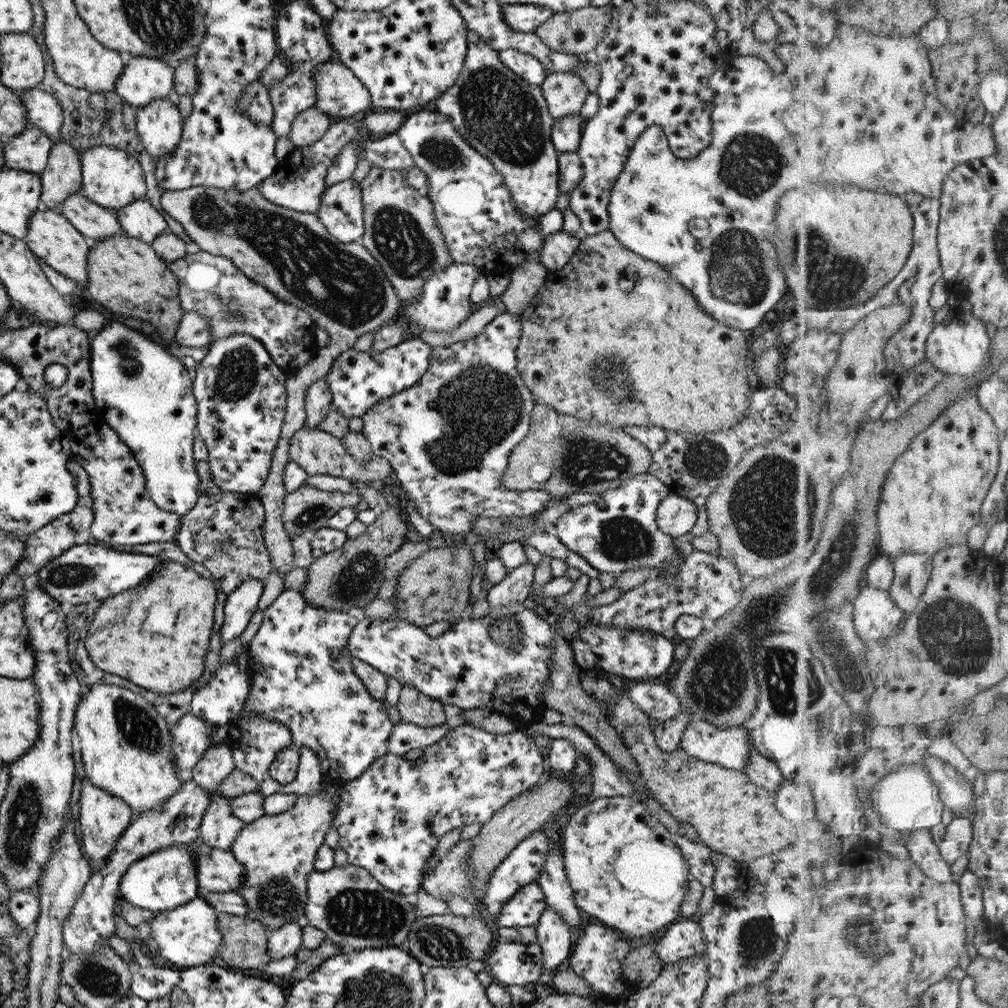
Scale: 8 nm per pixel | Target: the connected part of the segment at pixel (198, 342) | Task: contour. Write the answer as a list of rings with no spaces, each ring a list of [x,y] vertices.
[[[194,310],[183,313],[174,332],[174,342],[191,349],[204,347],[210,339],[208,322]]]

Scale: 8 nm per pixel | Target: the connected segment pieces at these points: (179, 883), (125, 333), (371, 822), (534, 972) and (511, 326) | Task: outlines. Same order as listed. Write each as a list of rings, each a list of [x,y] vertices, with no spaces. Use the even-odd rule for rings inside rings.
[[[174,844],[132,862],[121,876],[119,897],[129,904],[152,912],[168,911],[196,897],[194,854],[188,844]]]
[[[115,319],[105,323],[98,332],[90,334],[89,352],[94,405],[103,413],[104,422],[134,454],[134,460],[145,480],[149,500],[163,512],[173,512],[179,518],[184,516],[199,497],[199,482],[192,456],[192,442],[196,437],[196,400],[192,392],[192,374],[185,370],[181,359],[169,353],[165,345]]]
[[[458,725],[452,728],[446,736],[442,737],[438,742],[426,746],[423,749],[423,754],[415,760],[406,760],[402,755],[394,755],[386,752],[375,758],[357,778],[342,783],[334,798],[334,806],[336,807],[332,812],[332,826],[337,831],[338,846],[345,851],[347,863],[364,868],[387,890],[411,898],[420,890],[425,860],[431,856],[437,841],[445,832],[449,832],[458,826],[473,824],[473,822],[485,823],[495,810],[501,808],[502,804],[505,804],[508,800],[515,798],[515,796],[525,792],[539,782],[539,775],[543,772],[543,759],[541,759],[544,754],[543,748],[533,744],[531,739],[525,737],[518,729],[513,733],[506,734],[493,734],[483,731],[483,729],[477,728],[476,726]]]
[[[497,941],[488,952],[487,966],[497,984],[523,986],[545,978],[541,952],[536,943]]]
[[[499,309],[499,312],[483,327],[483,330],[469,340],[454,342],[445,346],[432,346],[430,347],[429,366],[426,371],[421,375],[421,378],[417,380],[413,386],[396,392],[376,402],[371,408],[365,411],[365,414],[361,416],[362,428],[360,433],[365,437],[365,440],[369,442],[369,447],[373,455],[383,458],[389,462],[391,470],[397,477],[399,483],[409,500],[414,502],[416,506],[417,514],[427,520],[433,529],[437,529],[445,538],[447,536],[453,536],[455,534],[461,534],[463,536],[470,535],[470,531],[473,524],[473,518],[475,516],[485,516],[485,518],[494,517],[518,517],[520,519],[530,519],[535,516],[535,513],[543,510],[546,506],[552,503],[555,499],[548,493],[541,490],[535,491],[513,491],[507,490],[501,486],[501,475],[505,471],[508,458],[511,454],[511,450],[515,448],[515,445],[525,436],[528,431],[528,420],[530,412],[532,411],[532,394],[528,391],[524,380],[520,377],[517,368],[516,348],[519,344],[518,338],[520,337],[520,315],[516,315],[507,312],[504,309]]]

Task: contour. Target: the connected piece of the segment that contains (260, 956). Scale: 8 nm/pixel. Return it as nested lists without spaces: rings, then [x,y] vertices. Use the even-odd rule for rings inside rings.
[[[216,914],[217,931],[221,934],[221,952],[216,958],[219,967],[237,967],[243,971],[259,969],[268,962],[268,930],[248,916]]]

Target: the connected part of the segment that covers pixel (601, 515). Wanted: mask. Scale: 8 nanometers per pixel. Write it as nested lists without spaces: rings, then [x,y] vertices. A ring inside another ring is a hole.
[[[641,472],[618,488],[601,494],[603,506],[587,503],[562,513],[555,520],[553,534],[567,550],[598,571],[618,574],[632,568],[650,567],[656,572],[656,577],[673,578],[682,559],[673,549],[675,538],[661,533],[655,523],[659,501],[670,494],[656,477],[649,472]]]

